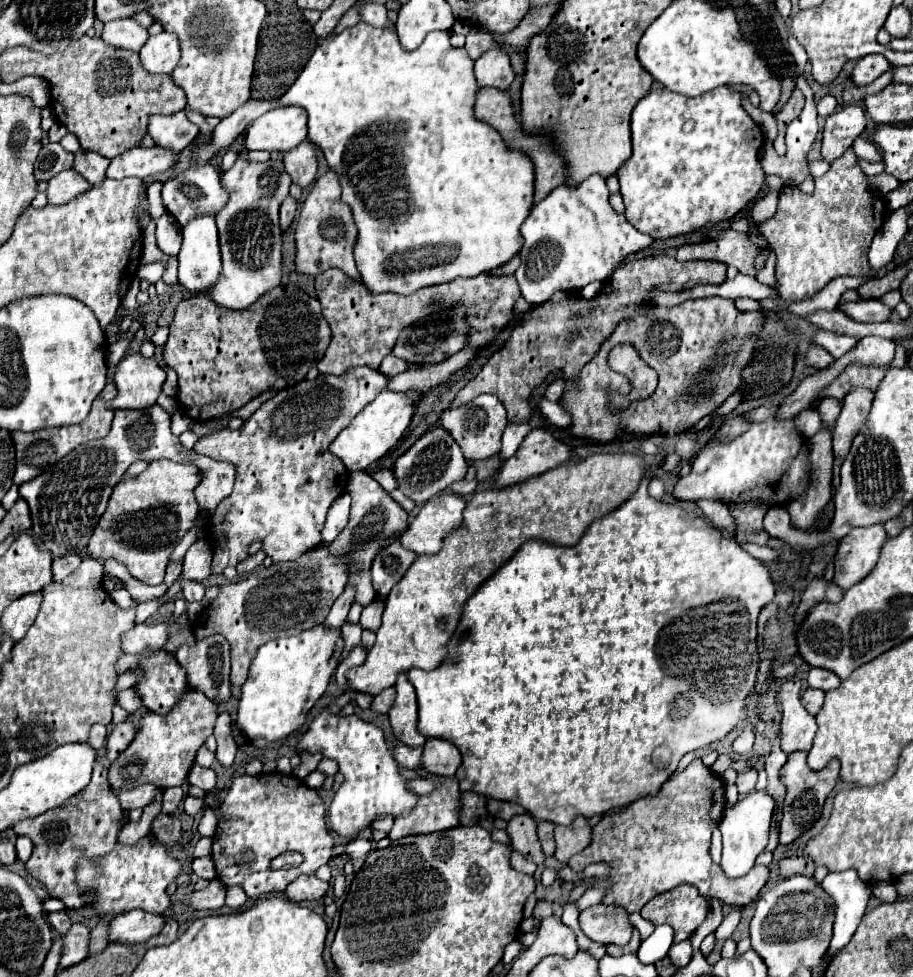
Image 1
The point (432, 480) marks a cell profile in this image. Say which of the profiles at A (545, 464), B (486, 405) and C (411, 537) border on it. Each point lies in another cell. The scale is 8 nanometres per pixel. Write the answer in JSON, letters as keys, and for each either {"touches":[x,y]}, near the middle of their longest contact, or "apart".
{"A":"apart","B":{"touches":[455,442]},"C":{"touches":[428,500]}}

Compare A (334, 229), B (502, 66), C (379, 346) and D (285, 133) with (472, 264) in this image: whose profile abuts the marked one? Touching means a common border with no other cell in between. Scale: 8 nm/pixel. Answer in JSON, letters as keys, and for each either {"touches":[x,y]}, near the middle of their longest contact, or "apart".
{"A":{"touches":[353,218]},"B":{"touches":[474,75]},"C":{"touches":[421,287]},"D":{"touches":[283,105]}}

